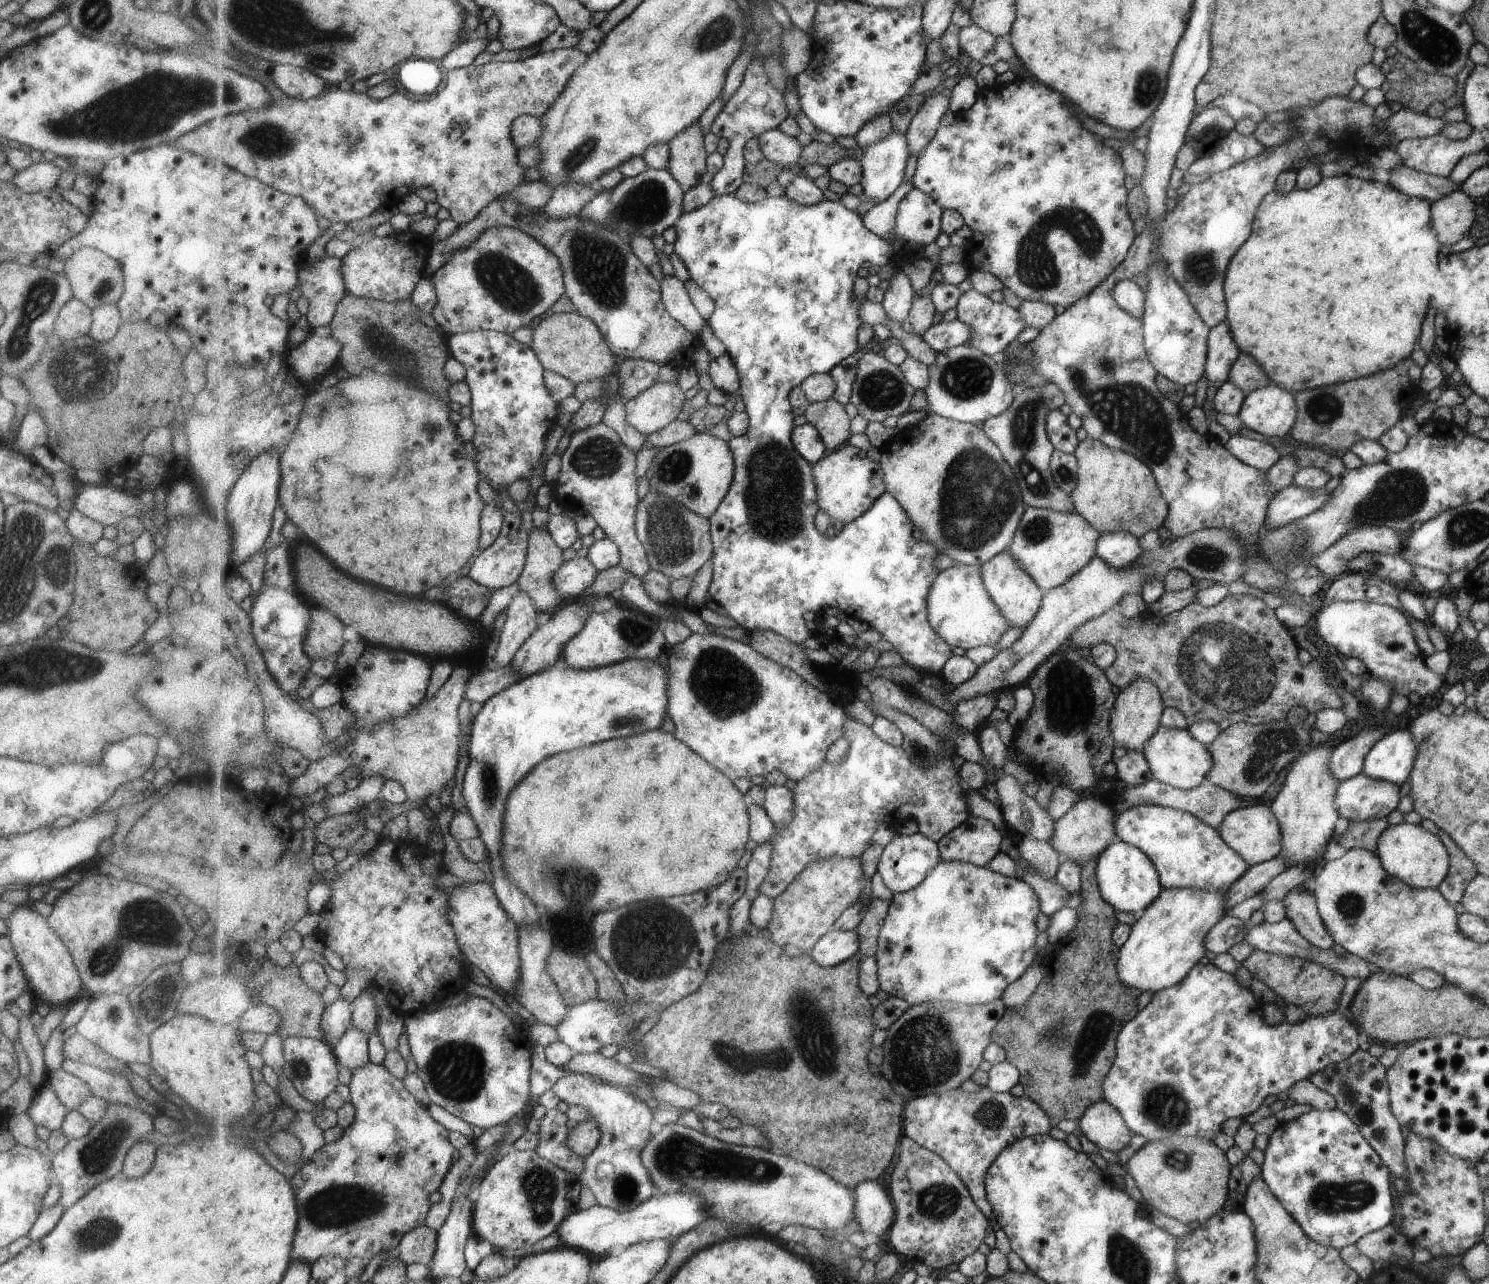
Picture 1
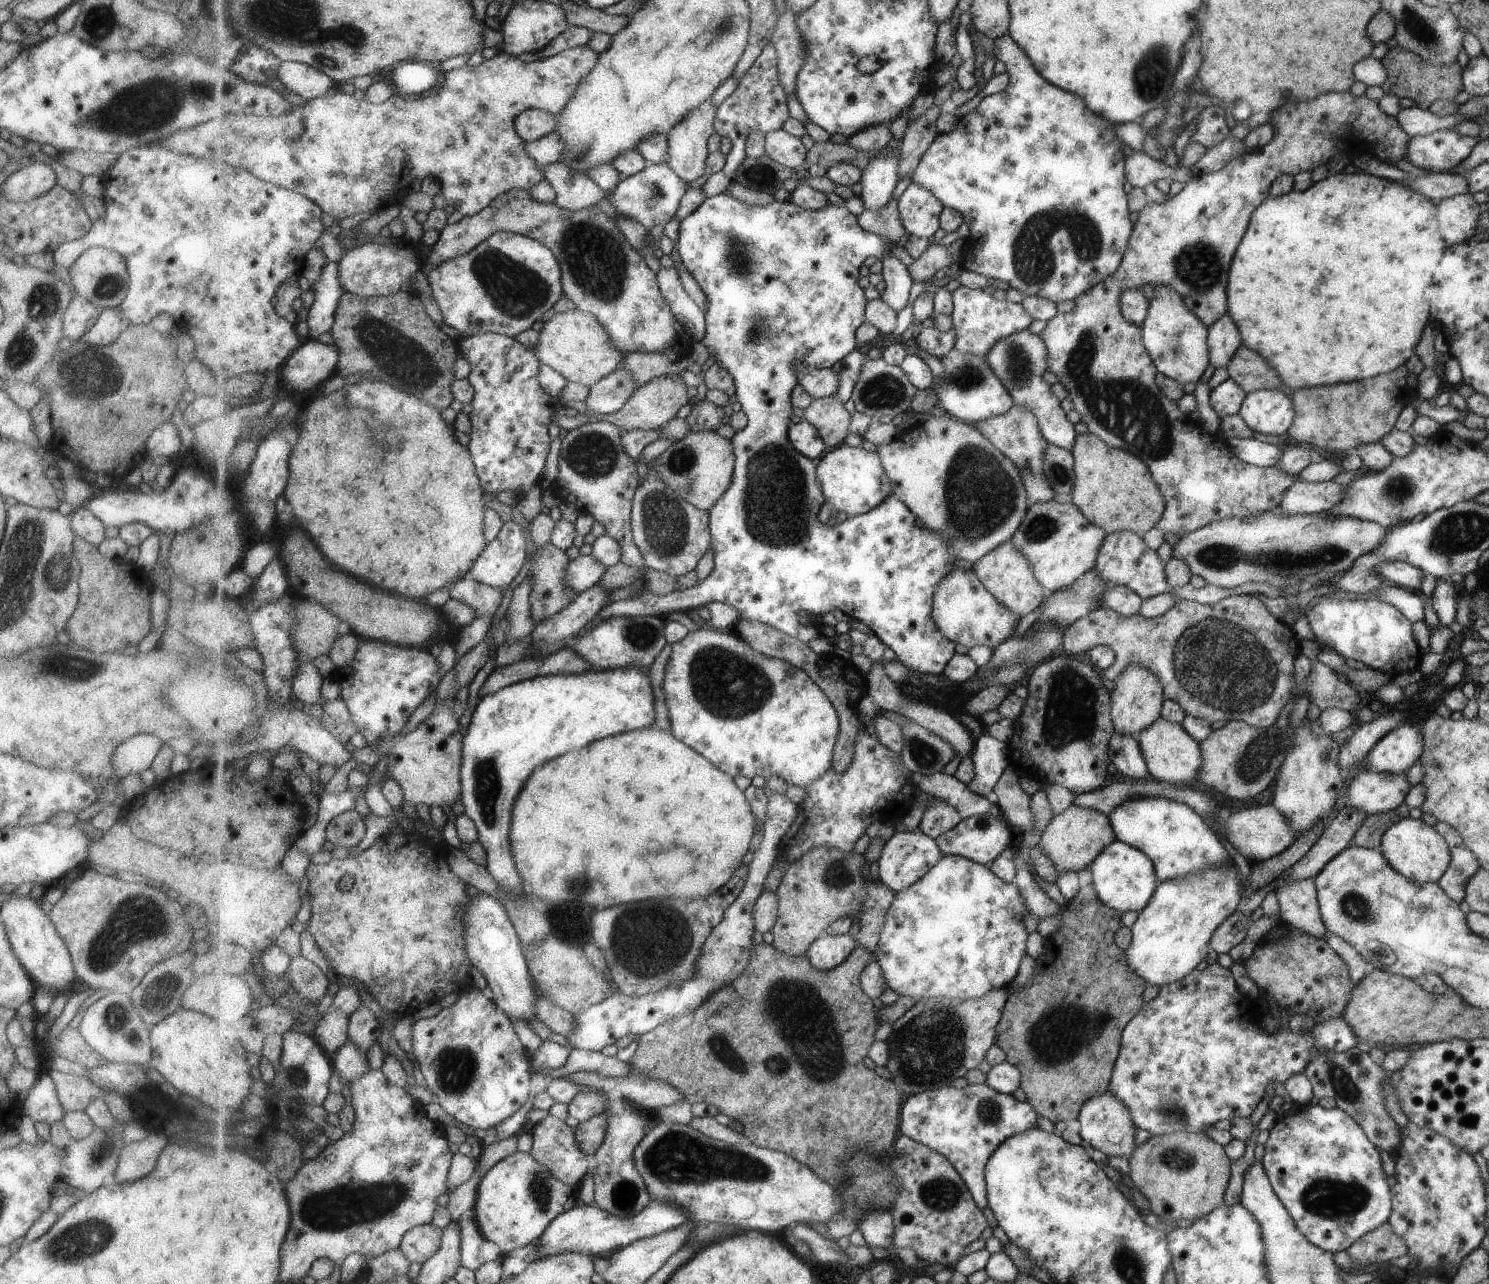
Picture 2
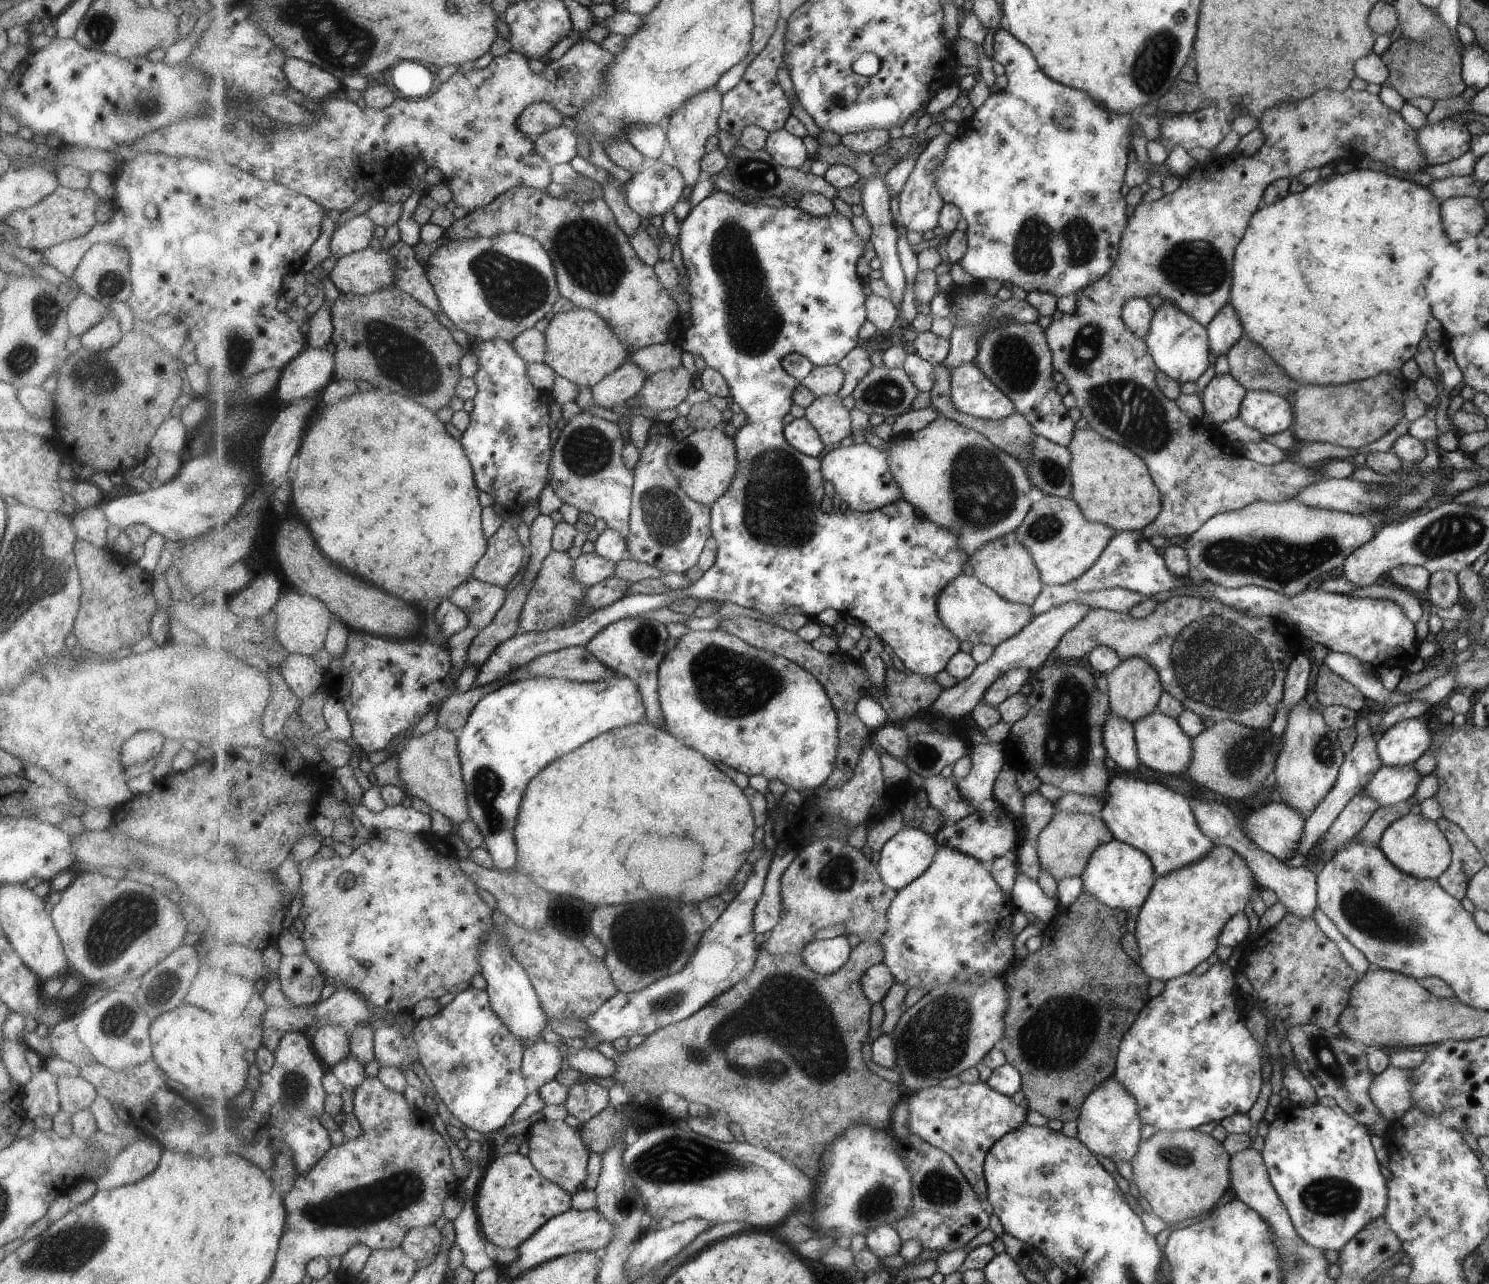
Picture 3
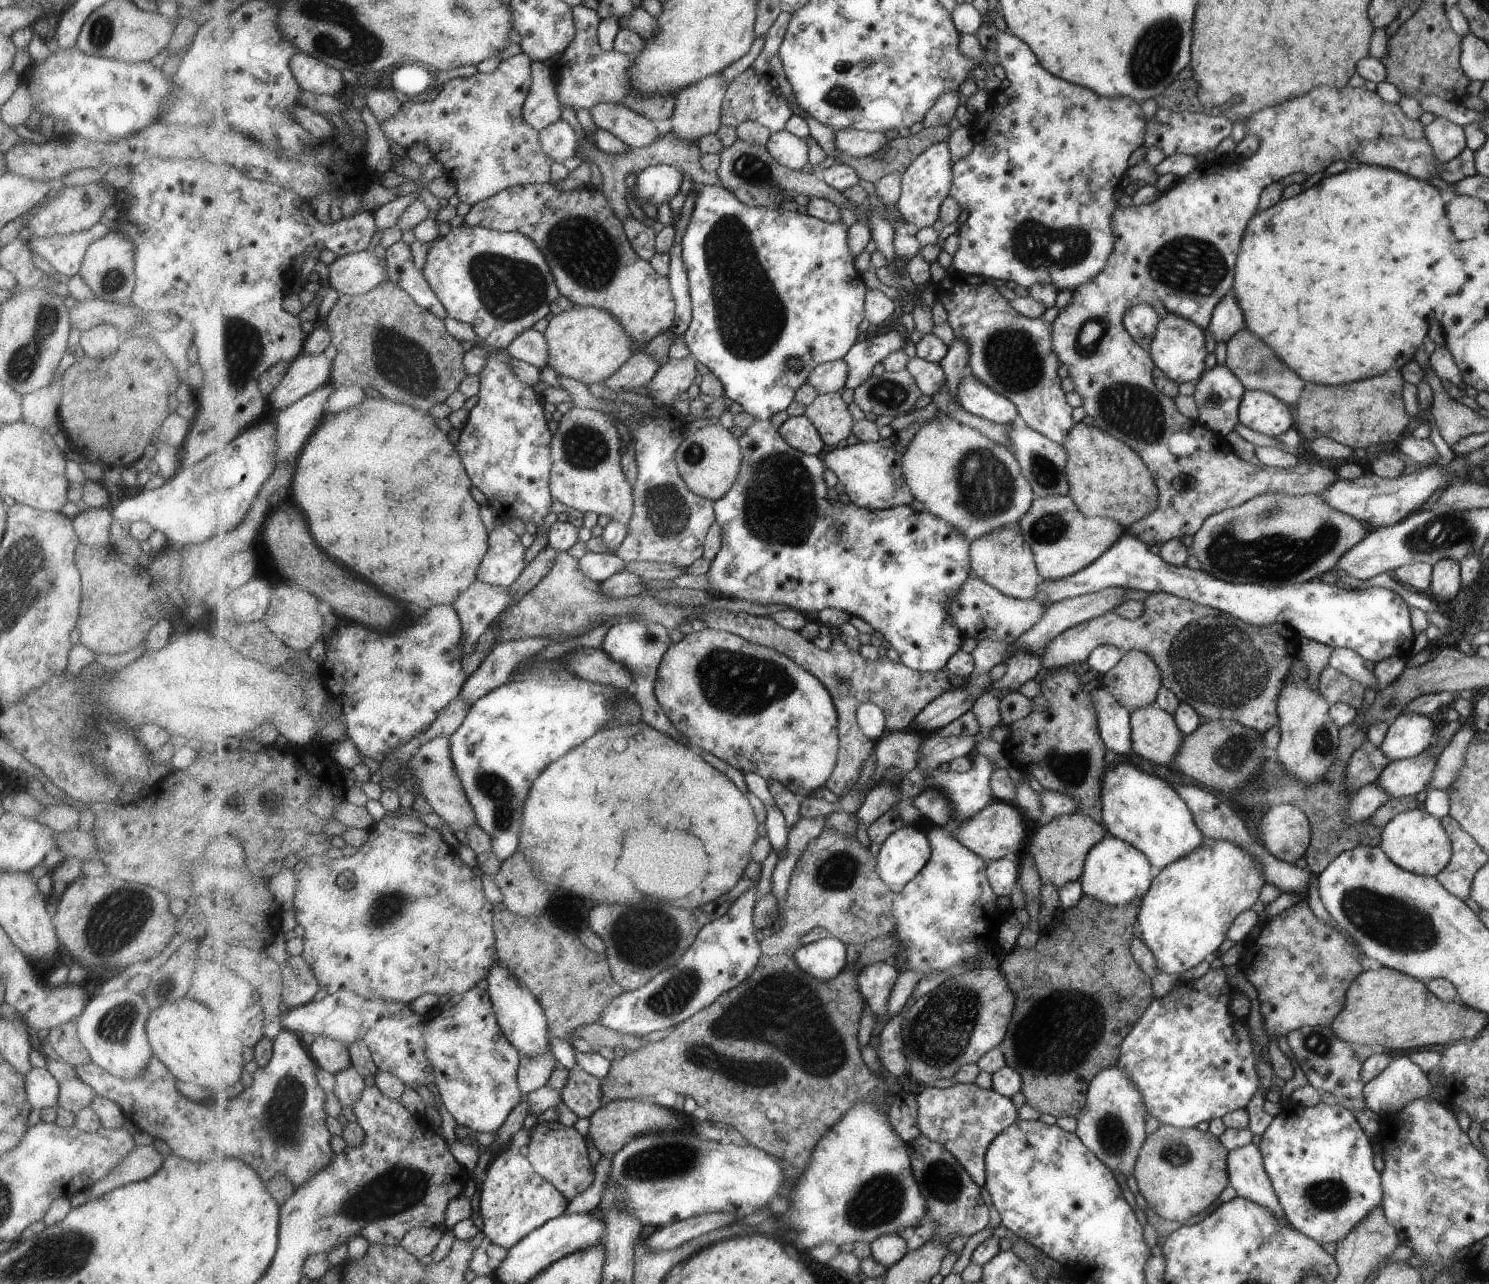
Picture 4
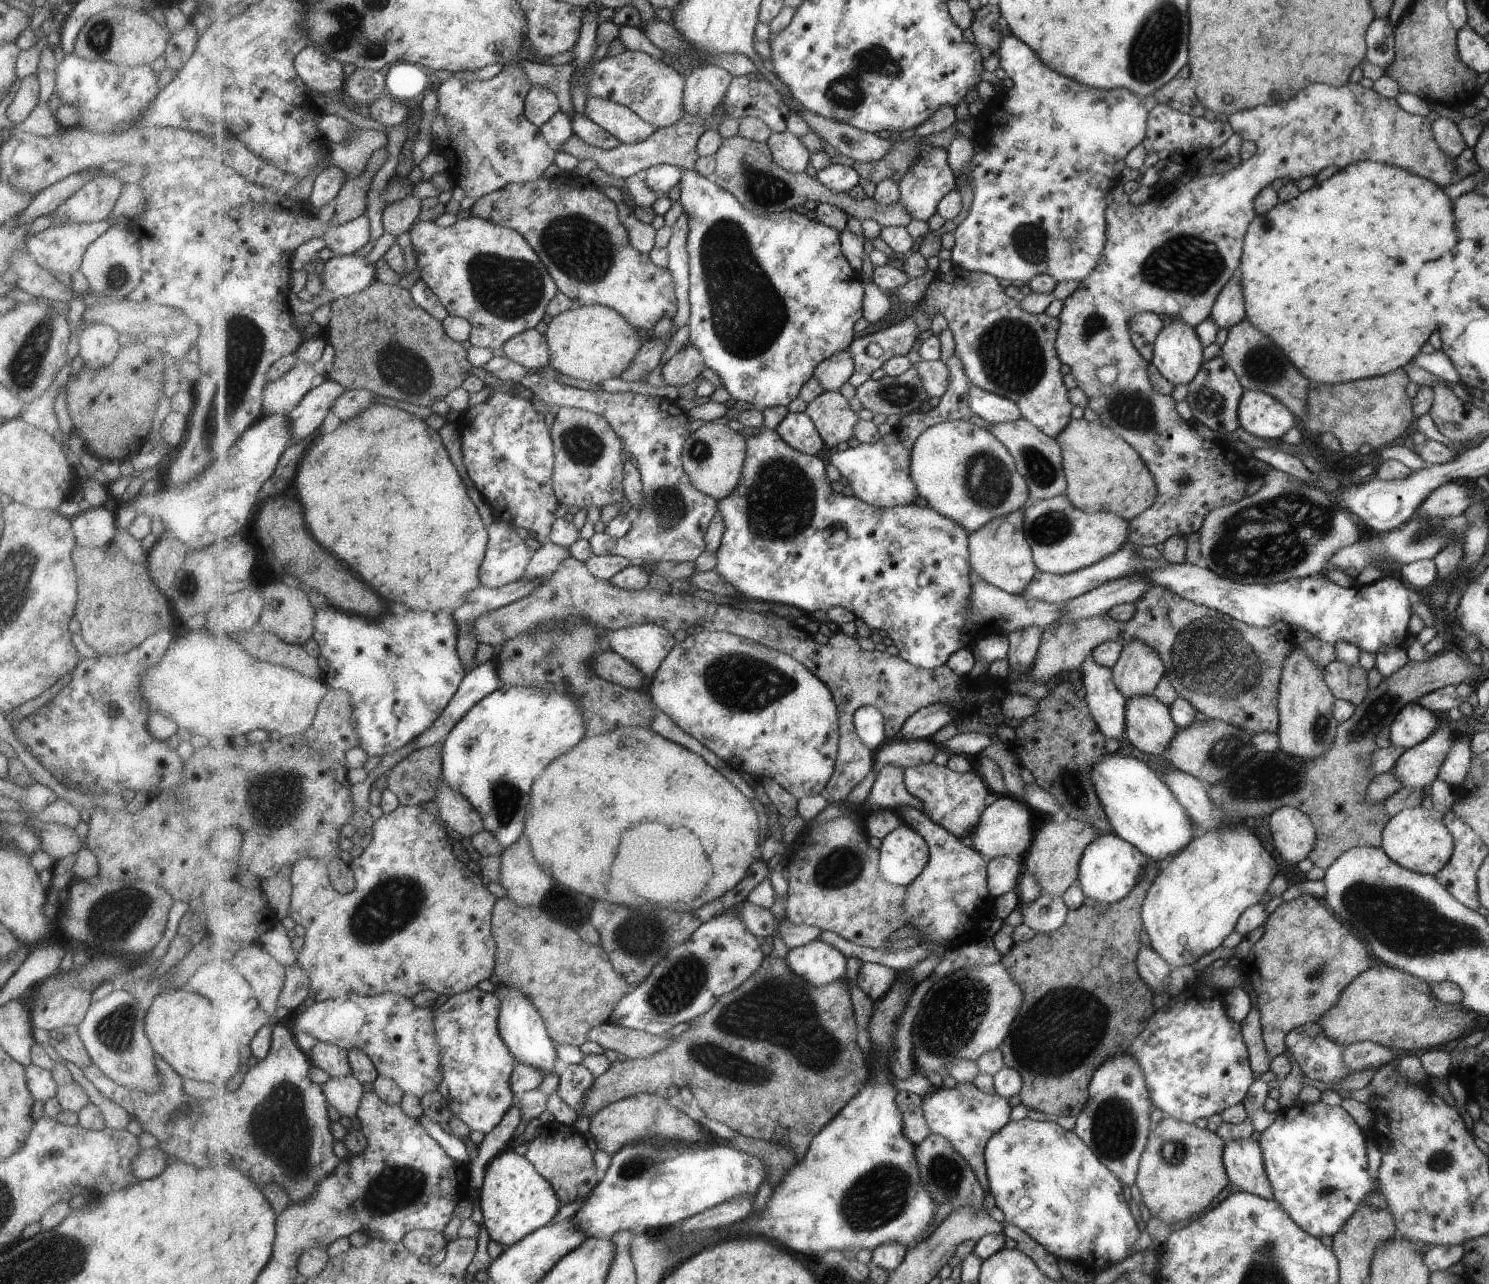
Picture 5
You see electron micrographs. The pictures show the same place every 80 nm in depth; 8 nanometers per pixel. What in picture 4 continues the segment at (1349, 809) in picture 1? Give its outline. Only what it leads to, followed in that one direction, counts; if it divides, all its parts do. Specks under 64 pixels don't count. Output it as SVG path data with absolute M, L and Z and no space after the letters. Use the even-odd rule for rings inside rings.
M1428 747L1417 756L1390 761L1378 775L1377 784L1385 790L1385 794L1389 794L1389 799L1420 797L1434 773L1435 762L1435 756L1429 754Z

